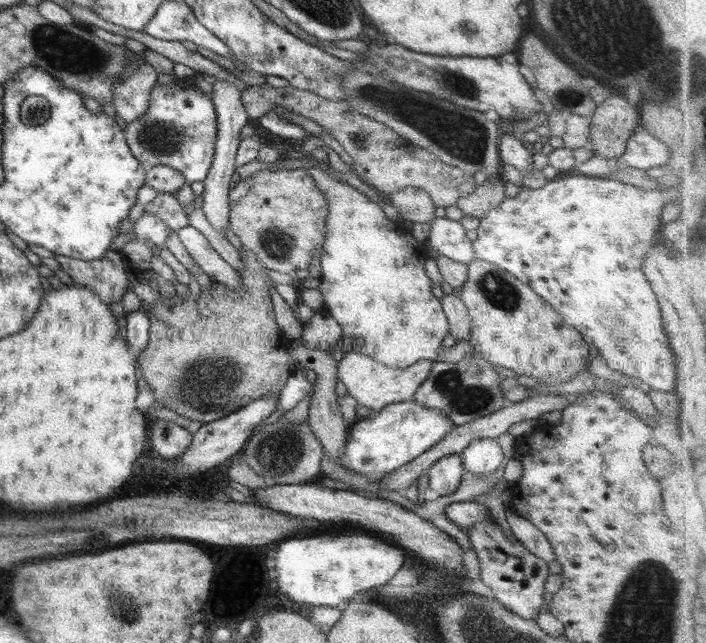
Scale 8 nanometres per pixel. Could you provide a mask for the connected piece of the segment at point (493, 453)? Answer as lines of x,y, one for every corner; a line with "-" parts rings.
480,437
470,441
460,455
466,471
480,474
480,476
494,473
498,467
504,465
508,460
504,455
504,450
496,441
496,437

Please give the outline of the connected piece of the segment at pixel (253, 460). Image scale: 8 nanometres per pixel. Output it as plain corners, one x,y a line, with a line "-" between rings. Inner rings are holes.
307,420
303,422
277,421
263,422
258,425
251,437
246,441
240,452
248,466
264,478
266,484
277,485
298,480
306,483
307,480
320,474
320,462
325,449
314,436

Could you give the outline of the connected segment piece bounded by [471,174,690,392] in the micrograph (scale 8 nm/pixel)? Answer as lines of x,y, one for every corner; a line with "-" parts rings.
580,174
564,176
564,178
557,176
554,179
550,179
542,188
531,189
523,186
520,187
520,191
514,198
505,198
498,207
490,210
489,214
480,219
480,224
476,229
478,237
471,243
476,259
485,260
499,269
509,272
518,280
525,282
542,300
554,307
555,312
562,317
566,324
573,326
584,338
590,338
592,344
598,348
599,359
604,360
612,370
620,372
626,377
638,378
638,380
648,384
652,390
674,392
677,377
674,352
669,345
664,324
662,324
660,303
652,290
651,284
645,277
642,263
646,253
649,253
650,247
653,245
653,240
659,238
663,233
670,232
670,219
668,217
670,211
668,206
672,200
689,198
686,187
672,187
665,191
658,189
642,190
641,188
606,178
589,177

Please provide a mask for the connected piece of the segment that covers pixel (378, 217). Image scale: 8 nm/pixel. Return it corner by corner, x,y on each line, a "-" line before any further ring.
310,165
307,171
328,201
325,241
321,246
322,275
318,289
324,295
325,309
338,321
346,342
362,338
364,345
361,351
389,367
405,369
422,359
434,361
444,338
449,334
449,324
439,298
431,291
433,282
424,270
424,263
430,257
425,243
418,241
408,229
405,231
388,219
382,208
366,194
334,179
322,166

